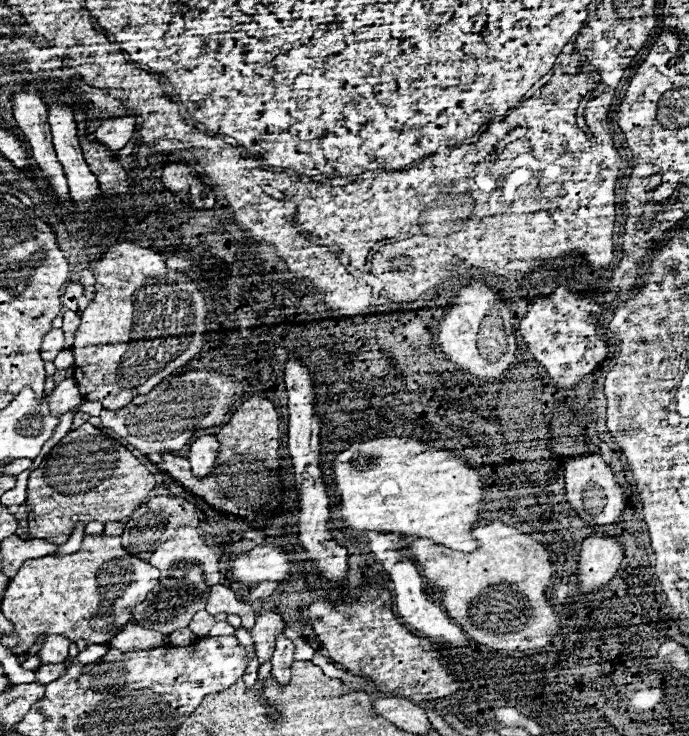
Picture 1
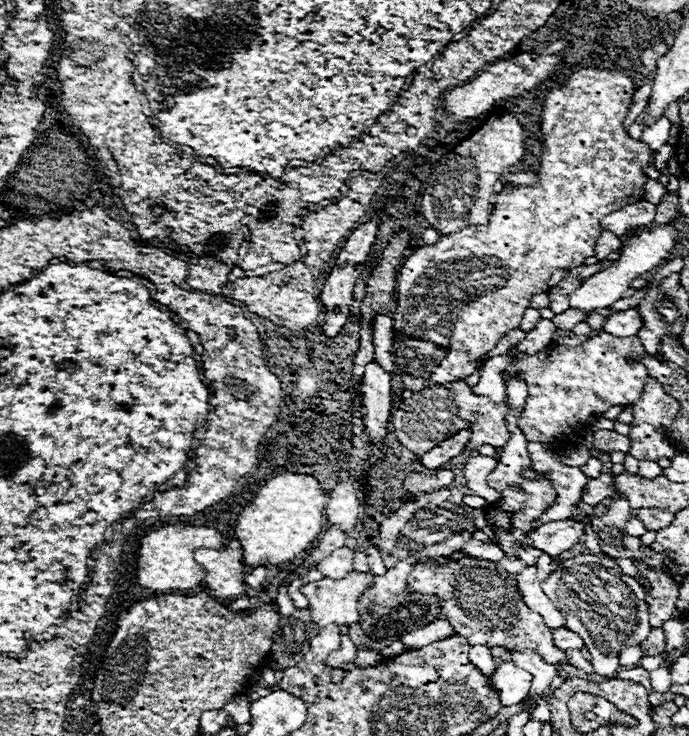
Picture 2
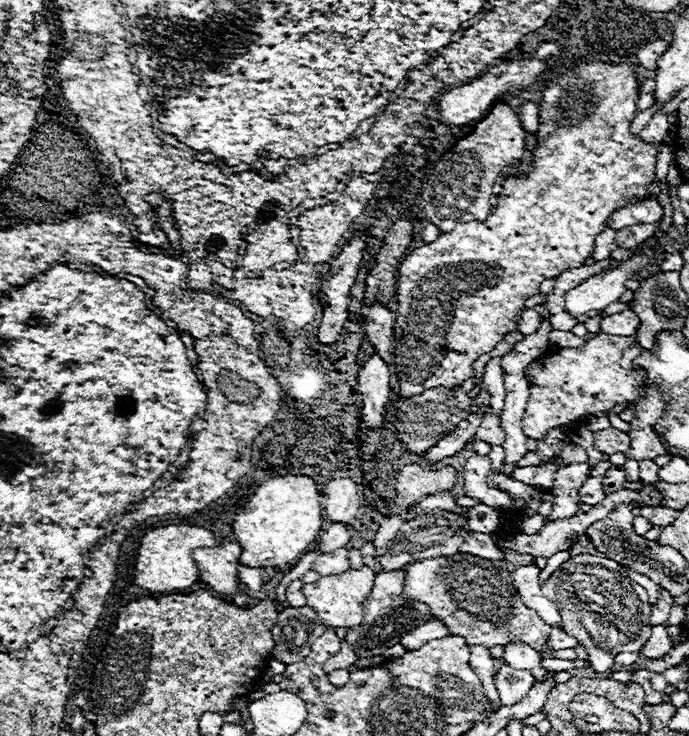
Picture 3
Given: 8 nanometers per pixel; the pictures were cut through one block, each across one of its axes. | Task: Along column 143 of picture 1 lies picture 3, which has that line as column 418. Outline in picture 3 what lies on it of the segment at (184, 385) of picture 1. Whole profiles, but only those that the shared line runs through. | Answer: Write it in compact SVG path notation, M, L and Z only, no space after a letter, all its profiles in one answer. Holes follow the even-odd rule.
M432 388L420 396L398 398L392 406L398 408L400 412L392 414L392 410L390 410L388 422L392 422L396 426L396 434L402 440L404 448L414 454L424 454L428 448L436 446L436 442L442 440L442 436L452 432L460 420L464 420L468 416L472 398L468 398L468 394L462 392L462 388L452 388L452 390Z

